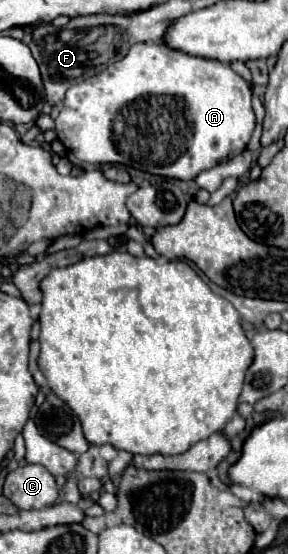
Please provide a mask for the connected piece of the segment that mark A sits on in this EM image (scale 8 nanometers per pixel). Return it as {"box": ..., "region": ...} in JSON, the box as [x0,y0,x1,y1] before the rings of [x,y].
{"box":[54,42,256,180],"region":[[[136,42],[130,52],[118,60],[116,64],[110,64],[106,70],[102,70],[100,74],[74,84],[72,88],[68,88],[62,110],[58,114],[58,118],[54,120],[54,132],[58,134],[58,138],[62,140],[62,144],[68,148],[70,156],[78,162],[86,162],[86,164],[122,164],[124,168],[136,168],[148,174],[156,174],[156,176],[164,176],[164,178],[176,178],[176,180],[194,180],[200,172],[210,170],[214,164],[232,160],[234,156],[242,154],[248,146],[248,140],[254,132],[256,120],[254,120],[254,110],[252,110],[252,92],[250,86],[246,84],[246,80],[242,76],[238,76],[228,64],[222,64],[218,60],[208,60],[208,58],[196,58],[196,56],[188,56],[182,54],[178,50],[172,50],[164,44],[154,44],[154,42]]]}

